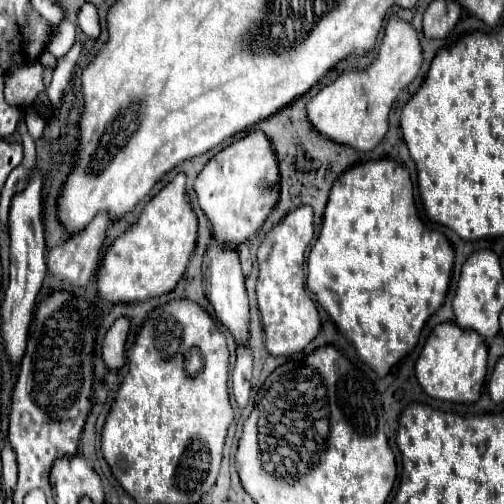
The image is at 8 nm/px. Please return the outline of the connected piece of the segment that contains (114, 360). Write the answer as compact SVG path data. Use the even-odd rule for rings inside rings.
M118 318L114 324L108 328L104 342L102 342L102 362L106 364L108 370L118 370L124 364L124 344L128 336L128 318Z

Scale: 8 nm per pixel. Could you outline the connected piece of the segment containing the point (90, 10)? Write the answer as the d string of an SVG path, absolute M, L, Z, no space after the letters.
M84 4L78 12L78 20L76 20L78 30L88 36L88 38L98 38L100 34L100 24L98 24L98 12L94 4Z

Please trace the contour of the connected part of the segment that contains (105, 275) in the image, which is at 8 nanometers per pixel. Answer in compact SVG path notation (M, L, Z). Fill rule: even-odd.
M178 174L148 202L138 222L106 250L98 270L100 302L144 302L174 290L196 248L196 232L198 220L186 194L186 174Z

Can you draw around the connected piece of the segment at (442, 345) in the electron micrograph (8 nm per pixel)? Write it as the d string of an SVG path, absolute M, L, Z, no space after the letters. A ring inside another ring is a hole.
M442 322L434 326L416 360L416 378L432 398L448 402L476 402L486 378L486 356L488 348L478 332L464 330L456 322Z

